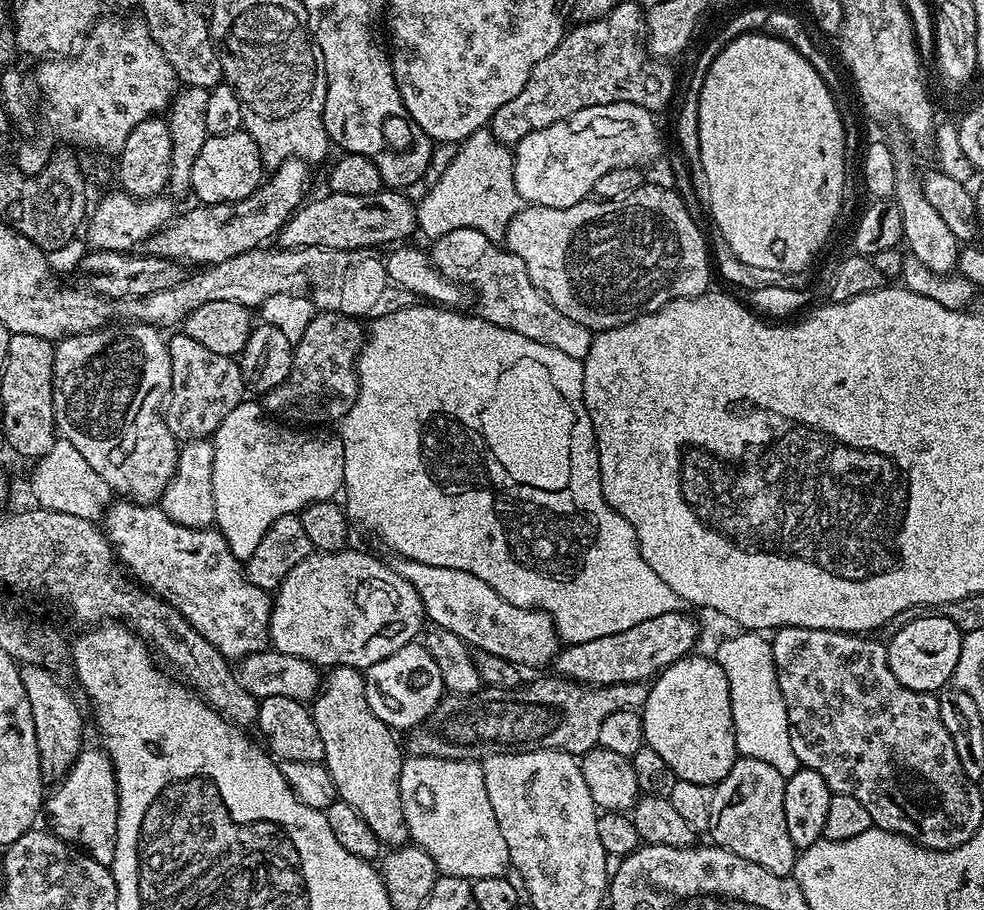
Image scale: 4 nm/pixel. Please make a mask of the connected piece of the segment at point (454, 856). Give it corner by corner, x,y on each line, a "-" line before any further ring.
418,756
405,759
400,771
400,793
409,837
436,859
437,869
443,875
461,876
473,881
478,878
502,876
509,871
506,838
502,838
502,830
498,830
498,818
486,794
484,769
475,759
447,760
444,757

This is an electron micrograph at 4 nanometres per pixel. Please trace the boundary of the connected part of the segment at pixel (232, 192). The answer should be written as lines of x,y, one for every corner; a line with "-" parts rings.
241,130
221,136
209,136
194,161
192,191
200,204
238,202
260,187
262,183
260,172
262,173
260,151
248,132

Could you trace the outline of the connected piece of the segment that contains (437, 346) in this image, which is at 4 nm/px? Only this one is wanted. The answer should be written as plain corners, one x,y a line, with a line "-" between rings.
420,302
377,316
371,321
372,329
367,329
364,346
356,360
356,381
360,389
356,401
348,407
348,413
338,424
345,456
342,497
347,515
355,523
357,520
368,528
376,528
377,534
393,548
391,551
395,555
405,556
414,562
426,562
426,566
466,570
482,578
482,582
506,598
506,602
547,612
556,623
557,636
569,645
618,634
646,619
681,611
680,596
674,594
674,590
670,590
670,586
666,586
666,582
662,582
650,566
646,566
634,526
613,510
602,494
596,435
584,405
583,363
570,358
570,354
562,354
562,350
554,350
554,346
542,346
542,342
534,342
534,338
522,338
522,334
494,326
478,315
463,316
456,311
460,310

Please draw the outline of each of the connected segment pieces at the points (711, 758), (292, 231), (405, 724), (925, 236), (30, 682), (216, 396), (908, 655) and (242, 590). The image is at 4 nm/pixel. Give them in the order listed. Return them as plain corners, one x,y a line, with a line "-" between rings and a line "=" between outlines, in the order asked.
688,654
683,659
677,661
676,664
669,665
655,677
654,683
648,689
648,700
644,703
642,715
644,718
644,742
647,747
658,750
658,755
666,761
666,766
670,766
670,770
674,770
676,779
685,780
686,782
698,782
699,784
707,784
715,786
720,783
722,778
726,778
726,774
730,774
730,770
734,766
734,762
738,758
736,750
736,735
734,734
734,726
732,725
732,711
730,710
730,686
726,682
726,674
721,670
715,659
704,656
696,656
697,654
=
381,190
365,196
328,192
321,200
309,199
281,226
278,233
279,247
337,248
354,252
376,250
379,244
392,246
407,241
404,239
417,231
416,204
404,196
407,195
400,190
=
420,642
402,646
402,650
394,650
390,658
374,662
374,666
370,666
363,673
363,677
366,702
370,702
370,710
374,710
380,721
393,730
417,729
435,710
446,692
438,665
=
903,135
900,136
890,140
896,175
892,196
894,204
901,211
903,239
906,244
908,242
907,251
930,270
945,274
955,273
960,262
961,241
957,240
953,231
946,226
945,220
930,206
929,199
923,193
922,179
918,174
916,176
916,160
908,149
909,141
=
25,663
20,668
20,686
30,702
30,714
34,718
40,778
45,782
59,782
74,766
74,762
85,747
84,720
80,717
79,706
72,701
67,690
56,681
55,674
48,668
39,668
37,664
=
183,334
171,336
166,340
170,354
170,390
162,409
164,421
177,441
211,437
227,414
245,399
240,365
233,357
206,350
206,346
202,346
202,342
194,342
194,338
=
921,614
887,641
888,661
894,678
915,692
939,693
956,675
961,639
960,628
954,626
949,616
=
120,498
108,504
102,517
102,531
108,537
115,559
147,591
167,600
188,620
190,627
198,630
198,634
202,634
202,638
206,638
206,642
213,644
229,661
239,662
245,656
265,651
269,643
268,623
272,617
273,597
248,581
241,561
231,553
226,538
215,527
187,528
170,519
155,503
138,504

